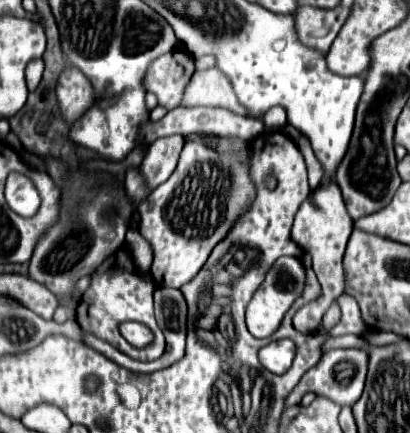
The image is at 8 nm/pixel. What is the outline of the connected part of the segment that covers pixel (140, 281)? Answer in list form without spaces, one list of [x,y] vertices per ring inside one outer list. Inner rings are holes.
[[[120,247],[90,275],[90,287],[84,291],[82,301],[78,303],[78,323],[84,331],[104,339],[133,359],[158,359],[165,350],[166,342],[154,315],[154,290],[155,284],[150,274],[145,275],[138,271],[138,267],[132,261],[130,249]],[[120,321],[136,321],[146,325],[154,334],[153,343],[142,349],[130,345],[118,331]]]

